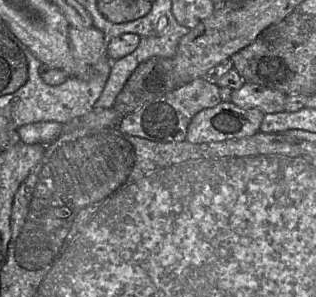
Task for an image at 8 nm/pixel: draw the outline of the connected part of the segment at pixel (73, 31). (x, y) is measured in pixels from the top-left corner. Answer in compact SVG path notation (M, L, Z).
M70 26L68 38L72 55L90 66L105 56L104 34L95 27L78 29Z

